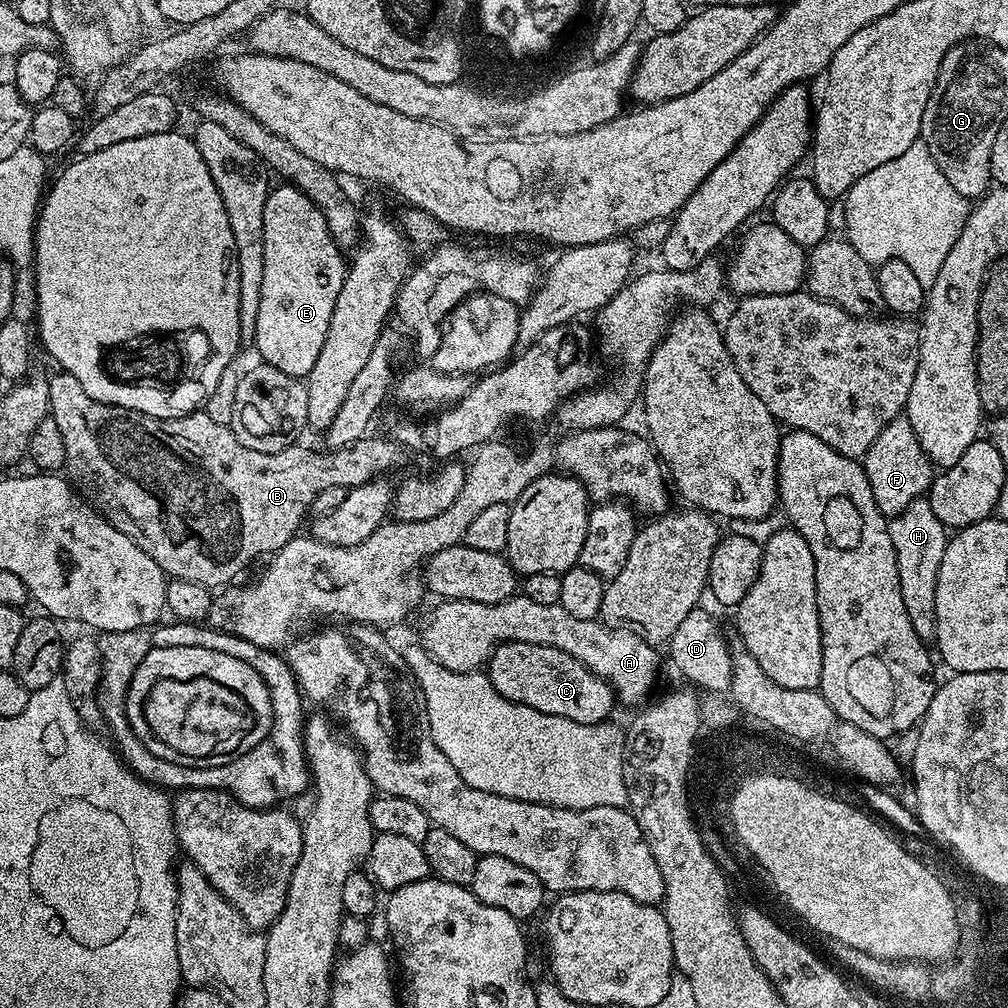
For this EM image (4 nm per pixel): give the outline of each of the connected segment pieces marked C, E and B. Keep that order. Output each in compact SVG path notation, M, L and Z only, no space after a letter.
M517 640L497 644L486 665L486 674L502 698L525 704L542 714L570 718L570 722L603 724L611 717L608 715L612 704L617 703L616 693L605 680L595 676L578 658L570 658L570 654L549 644Z
M284 182L281 188L273 187L266 198L266 206L262 210L262 230L264 231L264 253L266 254L266 266L262 269L262 302L258 302L258 326L256 327L256 339L254 347L260 351L259 359L265 364L282 370L282 374L290 374L297 378L307 377L309 370L318 362L318 353L322 351L322 342L326 342L326 329L330 326L330 314L334 314L334 302L338 302L338 290L342 290L342 282L346 271L346 258L344 260L342 250L337 247L330 230L326 226L326 218L322 218L322 212L314 206L314 202L302 190L298 190L293 184Z
M63 370L57 371L57 373L56 377L53 375L49 379L48 410L50 418L54 422L58 422L58 430L62 430L62 442L66 442L64 468L72 487L103 516L106 522L110 522L110 526L114 526L119 532L126 534L126 538L130 538L130 542L134 542L142 550L146 550L146 554L150 554L150 558L154 558L154 562L158 562L165 577L186 582L198 582L213 590L219 590L223 584L230 583L251 560L279 552L282 546L286 546L286 542L293 540L301 531L300 523L303 522L304 515L309 515L312 503L318 494L322 493L322 490L329 489L330 486L342 486L347 489L357 488L370 483L371 480L387 477L389 475L387 472L402 467L410 457L399 441L388 436L387 438L374 436L374 434L368 434L363 439L354 441L344 448L323 450L324 452L311 452L308 448L300 448L301 446L283 448L277 452L250 450L250 446L242 446L242 442L238 442L238 438L233 434L229 425L214 422L214 418L210 418L203 410L189 412L187 416L179 416L173 420L159 420L153 416L142 414L138 410L98 402L94 398L90 398L90 394L86 394L86 390L82 390L82 382L78 382L78 378L74 378L74 374Z

